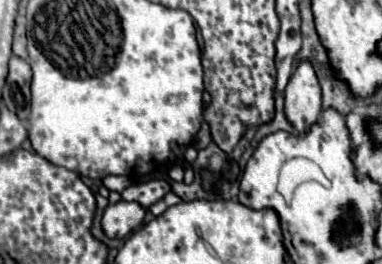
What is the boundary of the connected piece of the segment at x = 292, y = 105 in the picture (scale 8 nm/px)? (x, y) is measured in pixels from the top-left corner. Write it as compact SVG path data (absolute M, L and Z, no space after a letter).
M304 60L296 66L284 90L284 112L298 132L306 132L322 112L322 92L314 66Z

